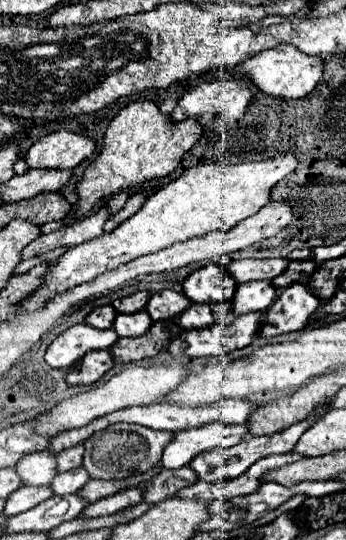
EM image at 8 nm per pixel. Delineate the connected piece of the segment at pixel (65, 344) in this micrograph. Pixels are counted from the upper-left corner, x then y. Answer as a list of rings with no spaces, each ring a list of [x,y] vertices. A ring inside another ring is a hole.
[[[75,324],[61,332],[45,352],[45,362],[51,368],[69,368],[73,362],[83,358],[91,350],[107,350],[117,342],[113,328],[99,330],[89,324]]]

